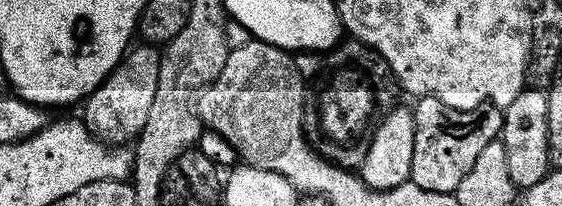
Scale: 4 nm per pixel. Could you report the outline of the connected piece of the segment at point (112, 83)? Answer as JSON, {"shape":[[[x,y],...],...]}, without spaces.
{"shape":[[[152,44],[139,45],[133,45],[107,80],[83,99],[84,122],[92,129],[89,130],[91,137],[102,142],[131,143],[146,124],[146,116],[150,116],[150,104],[154,104],[154,92],[158,92],[161,51]]]}

